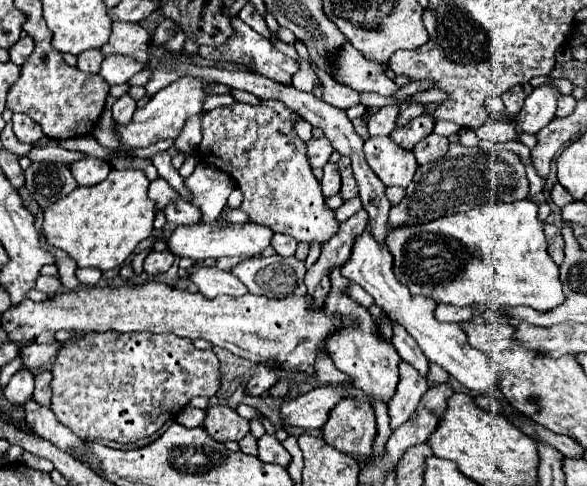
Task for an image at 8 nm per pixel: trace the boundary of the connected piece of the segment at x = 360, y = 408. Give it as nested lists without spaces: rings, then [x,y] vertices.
[[[343,397],[323,425],[327,445],[347,455],[371,455],[371,445],[377,435],[375,413],[365,397]]]

